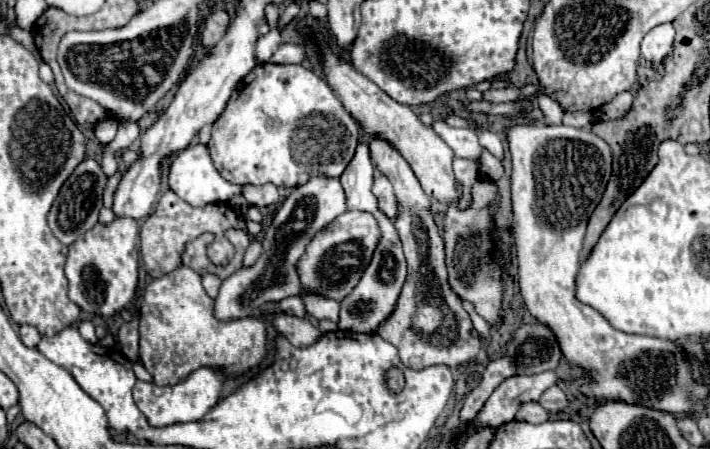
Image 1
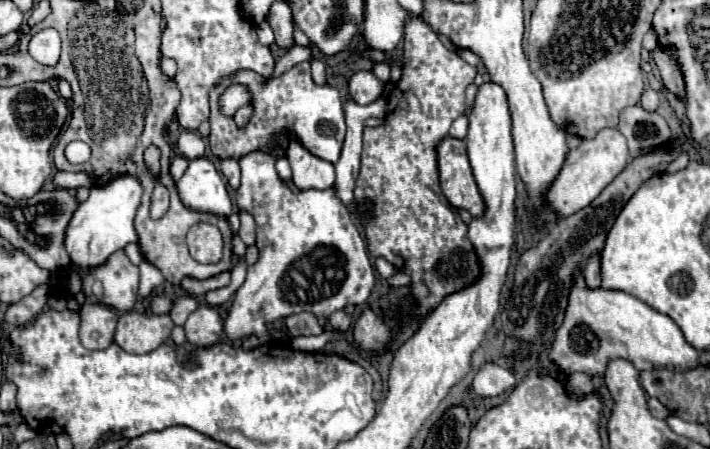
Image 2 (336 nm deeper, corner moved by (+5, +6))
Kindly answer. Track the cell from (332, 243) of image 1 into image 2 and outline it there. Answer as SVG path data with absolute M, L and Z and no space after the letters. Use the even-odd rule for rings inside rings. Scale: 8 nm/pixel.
M262 149L246 153L238 163L244 185L236 191L236 203L256 219L256 247L260 257L248 267L246 281L234 295L224 323L226 335L232 341L257 335L263 345L271 340L268 323L272 321L308 311L324 325L344 305L366 303L374 287L374 269L352 213L334 191L290 191L276 175L274 157Z

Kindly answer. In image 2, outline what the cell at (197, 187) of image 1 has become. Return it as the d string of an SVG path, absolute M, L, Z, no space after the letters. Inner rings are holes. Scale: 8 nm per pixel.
M206 157L192 159L176 187L182 197L182 203L188 209L230 217L232 201L226 191L226 181L220 177L214 163Z

